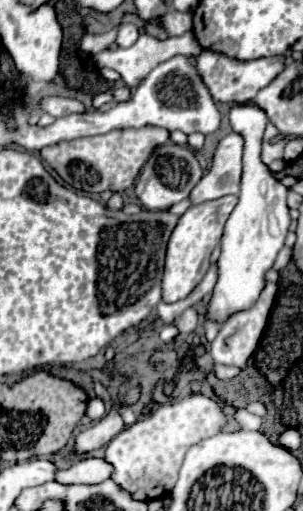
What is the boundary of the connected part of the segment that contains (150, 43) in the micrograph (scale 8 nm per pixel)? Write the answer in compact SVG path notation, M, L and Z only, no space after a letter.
M188 31L188 33L180 35L180 37L166 39L166 41L158 41L158 39L142 33L140 39L138 39L132 47L126 47L126 49L120 49L120 47L118 47L118 49L114 49L114 51L108 51L108 49L100 51L100 53L94 57L94 63L100 65L100 67L110 67L110 69L118 71L120 77L122 77L122 81L126 83L126 87L134 89L156 65L164 63L166 59L170 59L170 57L174 57L174 55L194 55L194 57L198 57L202 51L204 51L204 49L202 49L202 45L198 43L198 39L194 37L192 31Z

